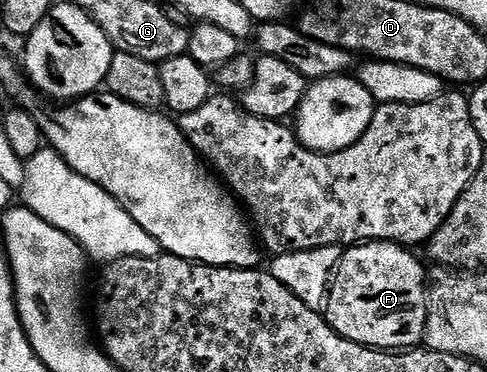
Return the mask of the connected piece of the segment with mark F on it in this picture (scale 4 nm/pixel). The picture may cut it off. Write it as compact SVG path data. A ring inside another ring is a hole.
M361 242L354 246L349 246L341 253L340 266L332 279L332 289L328 292L328 309L326 317L328 322L334 328L334 332L338 332L346 340L350 340L354 344L362 344L363 346L372 346L376 350L410 350L419 347L424 340L424 329L426 328L426 320L428 319L428 287L426 281L426 270L424 274L424 266L415 258L413 251L407 246L401 246L398 242Z

